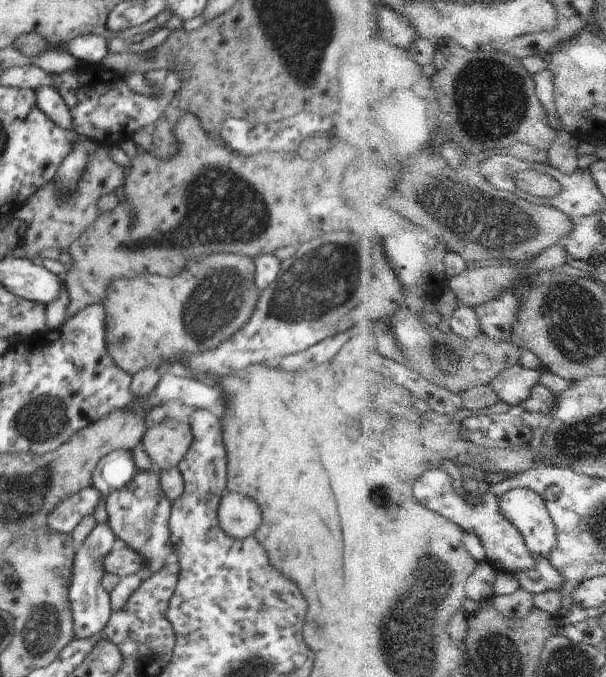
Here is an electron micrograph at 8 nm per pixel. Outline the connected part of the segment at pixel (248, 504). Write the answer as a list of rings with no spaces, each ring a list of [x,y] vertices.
[[[227,490],[222,494],[218,517],[220,529],[236,539],[253,536],[262,522],[262,512],[254,500]]]

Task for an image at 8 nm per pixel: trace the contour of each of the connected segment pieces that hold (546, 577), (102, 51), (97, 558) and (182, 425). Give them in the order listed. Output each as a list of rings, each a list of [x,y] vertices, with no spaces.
[[[538,558],[535,570],[520,570],[516,574],[524,589],[533,594],[544,593],[550,590],[561,591],[566,586],[564,572],[560,572],[548,558]]]
[[[82,34],[82,36],[76,36],[76,38],[64,40],[60,48],[86,64],[100,64],[108,53],[107,41],[96,34]]]
[[[105,520],[104,523],[96,523],[92,532],[86,536],[80,550],[75,554],[69,584],[69,598],[76,638],[86,639],[99,635],[112,616],[109,593],[102,588],[101,581],[104,575],[104,556],[108,556],[112,551],[115,539],[108,520]]]
[[[167,418],[160,424],[148,426],[141,440],[144,451],[157,473],[176,468],[180,460],[188,454],[194,434],[189,422]]]

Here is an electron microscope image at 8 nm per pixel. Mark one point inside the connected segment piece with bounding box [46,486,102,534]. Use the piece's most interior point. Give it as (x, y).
(66, 515)

